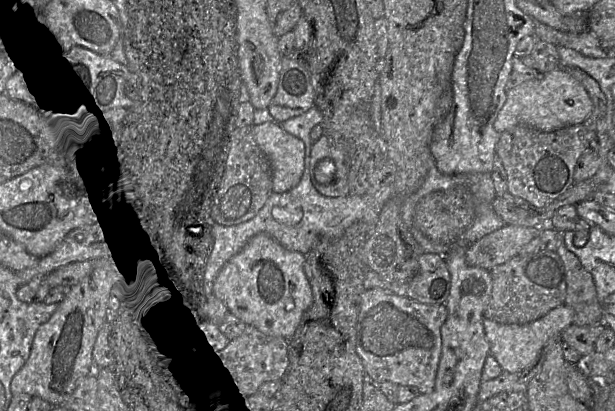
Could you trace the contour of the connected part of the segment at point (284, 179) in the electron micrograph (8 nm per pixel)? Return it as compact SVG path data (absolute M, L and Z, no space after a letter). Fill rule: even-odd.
M276 122L251 127L256 143L269 158L273 193L283 193L297 186L304 172L304 142Z

